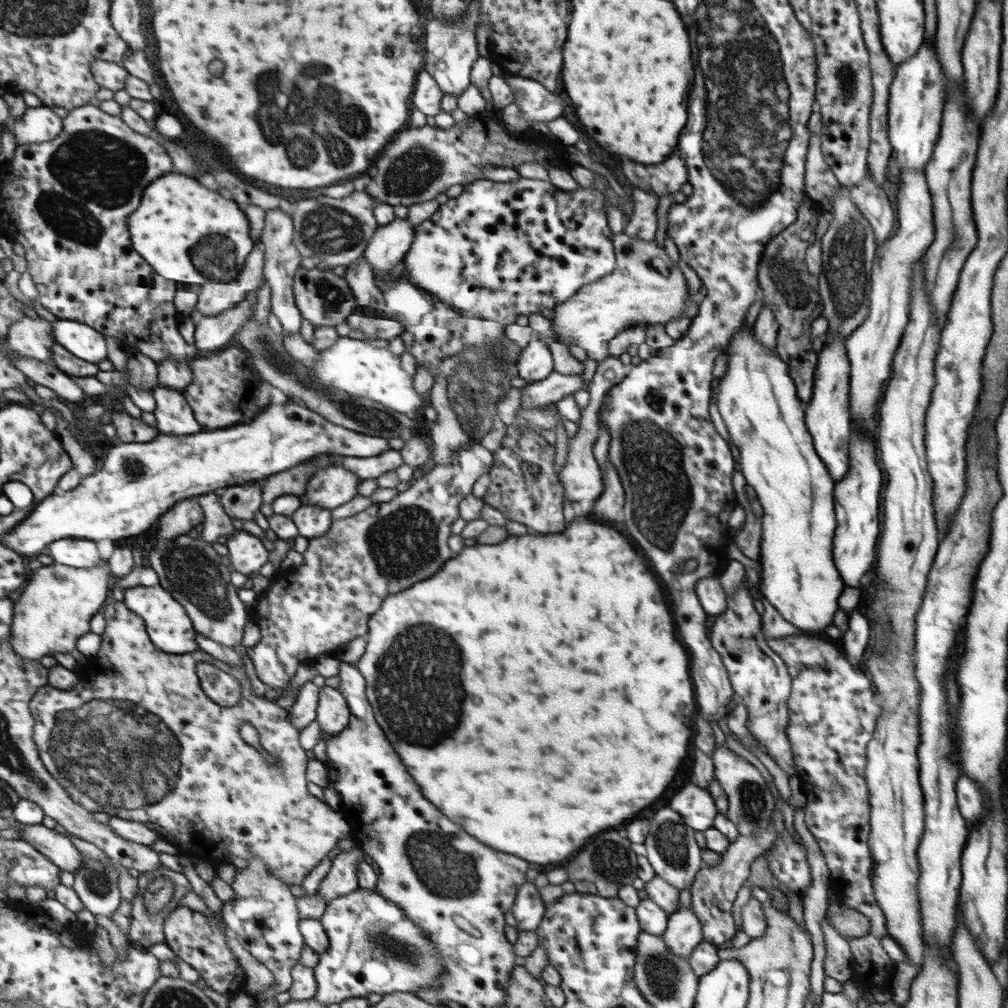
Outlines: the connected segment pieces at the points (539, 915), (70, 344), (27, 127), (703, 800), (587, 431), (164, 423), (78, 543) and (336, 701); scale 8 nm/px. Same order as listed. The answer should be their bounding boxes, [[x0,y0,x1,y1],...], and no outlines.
[[511,881,546,931],[53,320,107,364],[12,104,64,144],[669,784,717,831],[556,395,601,502],[153,386,202,436],[46,537,101,568],[317,686,351,735]]

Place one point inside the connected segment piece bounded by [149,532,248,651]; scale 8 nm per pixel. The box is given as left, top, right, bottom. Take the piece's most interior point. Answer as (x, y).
(188, 566)

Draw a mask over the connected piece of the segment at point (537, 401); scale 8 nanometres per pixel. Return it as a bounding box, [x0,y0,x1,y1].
[520,370,589,408]

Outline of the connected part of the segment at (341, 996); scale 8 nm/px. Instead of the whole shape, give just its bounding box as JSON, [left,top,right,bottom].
[314,888,442,1005]

